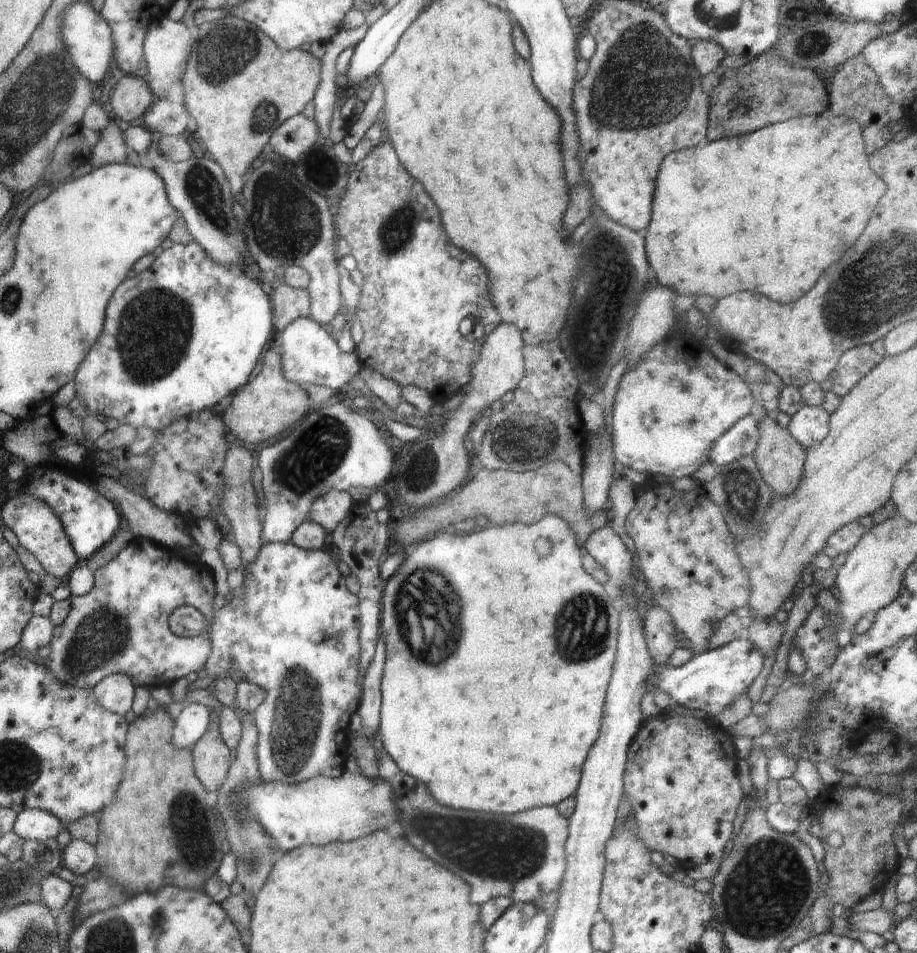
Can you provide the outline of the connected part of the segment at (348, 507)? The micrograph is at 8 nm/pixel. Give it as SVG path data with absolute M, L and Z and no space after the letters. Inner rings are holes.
M330 490L317 497L309 509L308 520L320 524L326 532L332 533L352 510L354 502L346 491Z

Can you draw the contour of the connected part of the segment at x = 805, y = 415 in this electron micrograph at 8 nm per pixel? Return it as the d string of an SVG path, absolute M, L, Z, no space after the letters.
M802 405L802 408L791 416L787 426L792 438L805 450L816 448L830 432L829 414L823 407Z

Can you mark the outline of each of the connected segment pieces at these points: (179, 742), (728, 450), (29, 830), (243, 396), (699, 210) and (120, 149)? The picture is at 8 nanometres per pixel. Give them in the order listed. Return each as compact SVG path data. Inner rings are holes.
M187 704L173 720L171 744L176 749L192 749L206 733L211 722L211 712L202 704Z
M751 415L743 416L728 432L724 432L724 434L712 444L712 448L710 448L710 462L722 468L722 466L726 466L726 464L730 464L730 462L734 462L734 460L738 460L738 458L742 458L742 456L754 454L758 442L760 442L760 420L762 420L763 415L760 417L761 419L756 420L756 418Z
M26 808L17 814L13 832L25 840L46 841L56 839L62 826L66 827L66 822L47 811Z
M276 342L264 354L262 370L258 372L258 376L248 386L238 390L234 400L231 399L228 407L220 415L228 432L236 436L237 443L245 445L253 451L276 441L284 430L288 430L292 424L296 424L307 415L306 412L310 406L311 399L306 392L306 387L300 387L298 384L284 379L281 348L280 346L274 348L274 346L276 346Z
M828 111L818 116L797 116L792 120L772 123L757 131L736 136L722 137L712 142L704 142L697 147L686 148L672 152L664 158L660 166L660 174L656 180L656 190L652 204L652 222L646 232L646 256L651 271L654 270L653 279L677 295L686 295L690 292L702 292L704 286L712 290L712 294L726 296L738 290L748 290L756 294L764 294L776 302L788 304L796 302L800 296L804 296L820 278L820 274L836 264L844 252L858 240L868 225L868 220L882 196L886 193L885 183L869 168L869 158L865 154L861 127L850 118L834 116Z
M118 121L110 122L98 132L98 143L91 149L89 163L94 169L111 163L126 163L127 147L120 131Z

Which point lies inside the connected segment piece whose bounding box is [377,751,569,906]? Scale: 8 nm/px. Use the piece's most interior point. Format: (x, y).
(521, 857)

